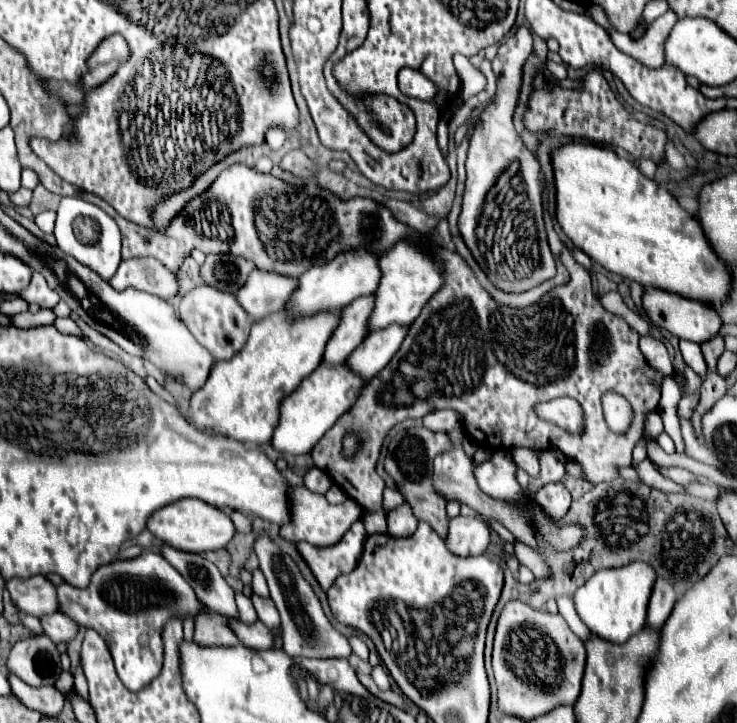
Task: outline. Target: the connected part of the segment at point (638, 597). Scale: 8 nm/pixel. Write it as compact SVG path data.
M628 564L622 568L598 570L582 588L574 594L574 606L580 614L582 622L590 628L590 632L598 634L608 642L622 644L632 634L642 630L646 622L646 604L650 600L650 592L654 588L654 568L650 564Z

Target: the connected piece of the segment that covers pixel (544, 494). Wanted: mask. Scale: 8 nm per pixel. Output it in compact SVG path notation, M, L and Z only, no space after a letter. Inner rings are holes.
M558 482L546 484L536 492L536 504L542 504L542 508L546 508L546 514L554 516L554 520L560 520L562 516L566 516L570 502L572 502L570 492Z

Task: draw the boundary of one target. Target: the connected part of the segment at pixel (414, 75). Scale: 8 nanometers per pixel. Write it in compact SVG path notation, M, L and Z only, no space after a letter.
M410 68L400 70L398 86L406 96L418 98L418 100L424 100L424 102L432 102L440 92L440 88L432 80L428 80L426 76L422 76L420 72L410 70Z

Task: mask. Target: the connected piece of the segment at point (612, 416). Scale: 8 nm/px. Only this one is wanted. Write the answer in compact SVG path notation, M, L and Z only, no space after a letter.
M608 392L602 398L602 404L604 404L604 416L606 416L608 426L614 432L626 432L628 426L630 426L630 418L632 418L630 404L622 396L618 396L614 392Z

